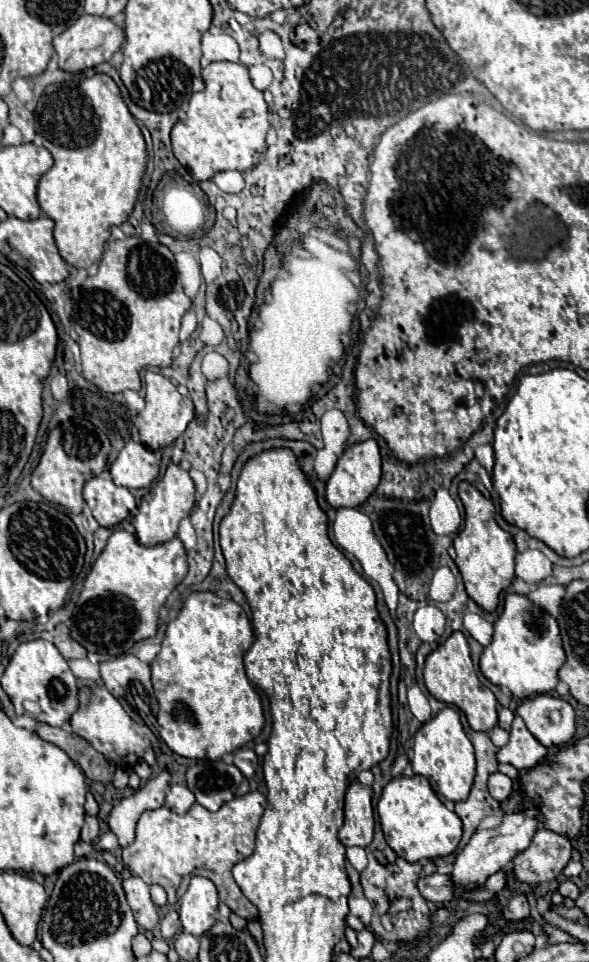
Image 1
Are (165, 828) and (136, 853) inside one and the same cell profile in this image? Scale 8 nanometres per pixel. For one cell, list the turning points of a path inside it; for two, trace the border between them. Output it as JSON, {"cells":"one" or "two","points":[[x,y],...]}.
{"cells":"one","points":[[149,845]]}

